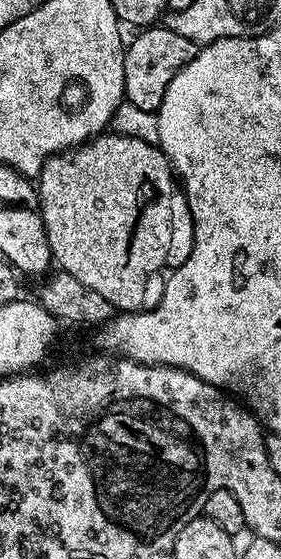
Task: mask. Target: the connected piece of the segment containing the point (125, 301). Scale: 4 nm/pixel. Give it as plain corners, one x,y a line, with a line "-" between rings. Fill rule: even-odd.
102,133
71,151
62,151
59,155
49,156
35,186
37,198
41,201
41,216
49,248
53,254
53,263
60,270
71,273
71,277
75,277
75,281
83,281
83,285
95,289
95,293
101,294
102,297
107,297
107,301
111,301
111,305
118,312
128,313
142,310
146,306
145,286
148,285
149,278
153,273
164,265
165,258
169,255
169,246
173,243
173,183
175,184
174,169
170,165
168,157
161,151
160,146
147,141
139,141
137,137

